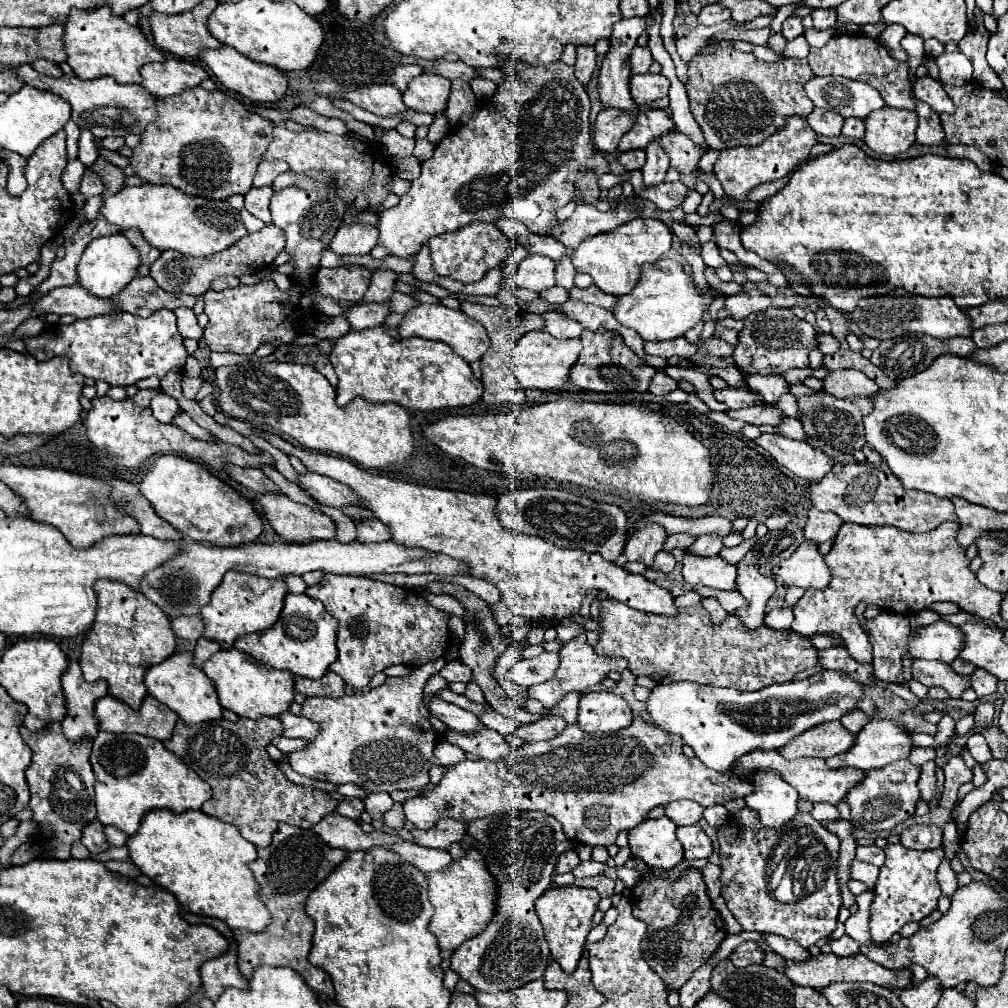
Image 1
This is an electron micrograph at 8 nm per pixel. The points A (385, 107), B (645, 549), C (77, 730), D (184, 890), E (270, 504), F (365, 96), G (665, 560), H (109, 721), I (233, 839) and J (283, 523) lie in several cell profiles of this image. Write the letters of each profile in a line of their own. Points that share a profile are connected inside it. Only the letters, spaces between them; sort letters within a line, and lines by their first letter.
A F
B
C
D I
E J
G
H

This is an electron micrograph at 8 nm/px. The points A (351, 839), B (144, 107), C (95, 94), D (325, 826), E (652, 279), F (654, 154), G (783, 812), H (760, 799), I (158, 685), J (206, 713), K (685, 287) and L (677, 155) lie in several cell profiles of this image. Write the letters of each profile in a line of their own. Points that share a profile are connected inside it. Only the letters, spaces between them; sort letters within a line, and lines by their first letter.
A D
B C
E K
F
G H
I J
L

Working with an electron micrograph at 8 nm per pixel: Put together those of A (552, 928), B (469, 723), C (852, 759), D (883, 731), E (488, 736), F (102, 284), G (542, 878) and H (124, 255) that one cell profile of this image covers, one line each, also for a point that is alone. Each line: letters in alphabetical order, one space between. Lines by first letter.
A
B
C D
E
F H
G

